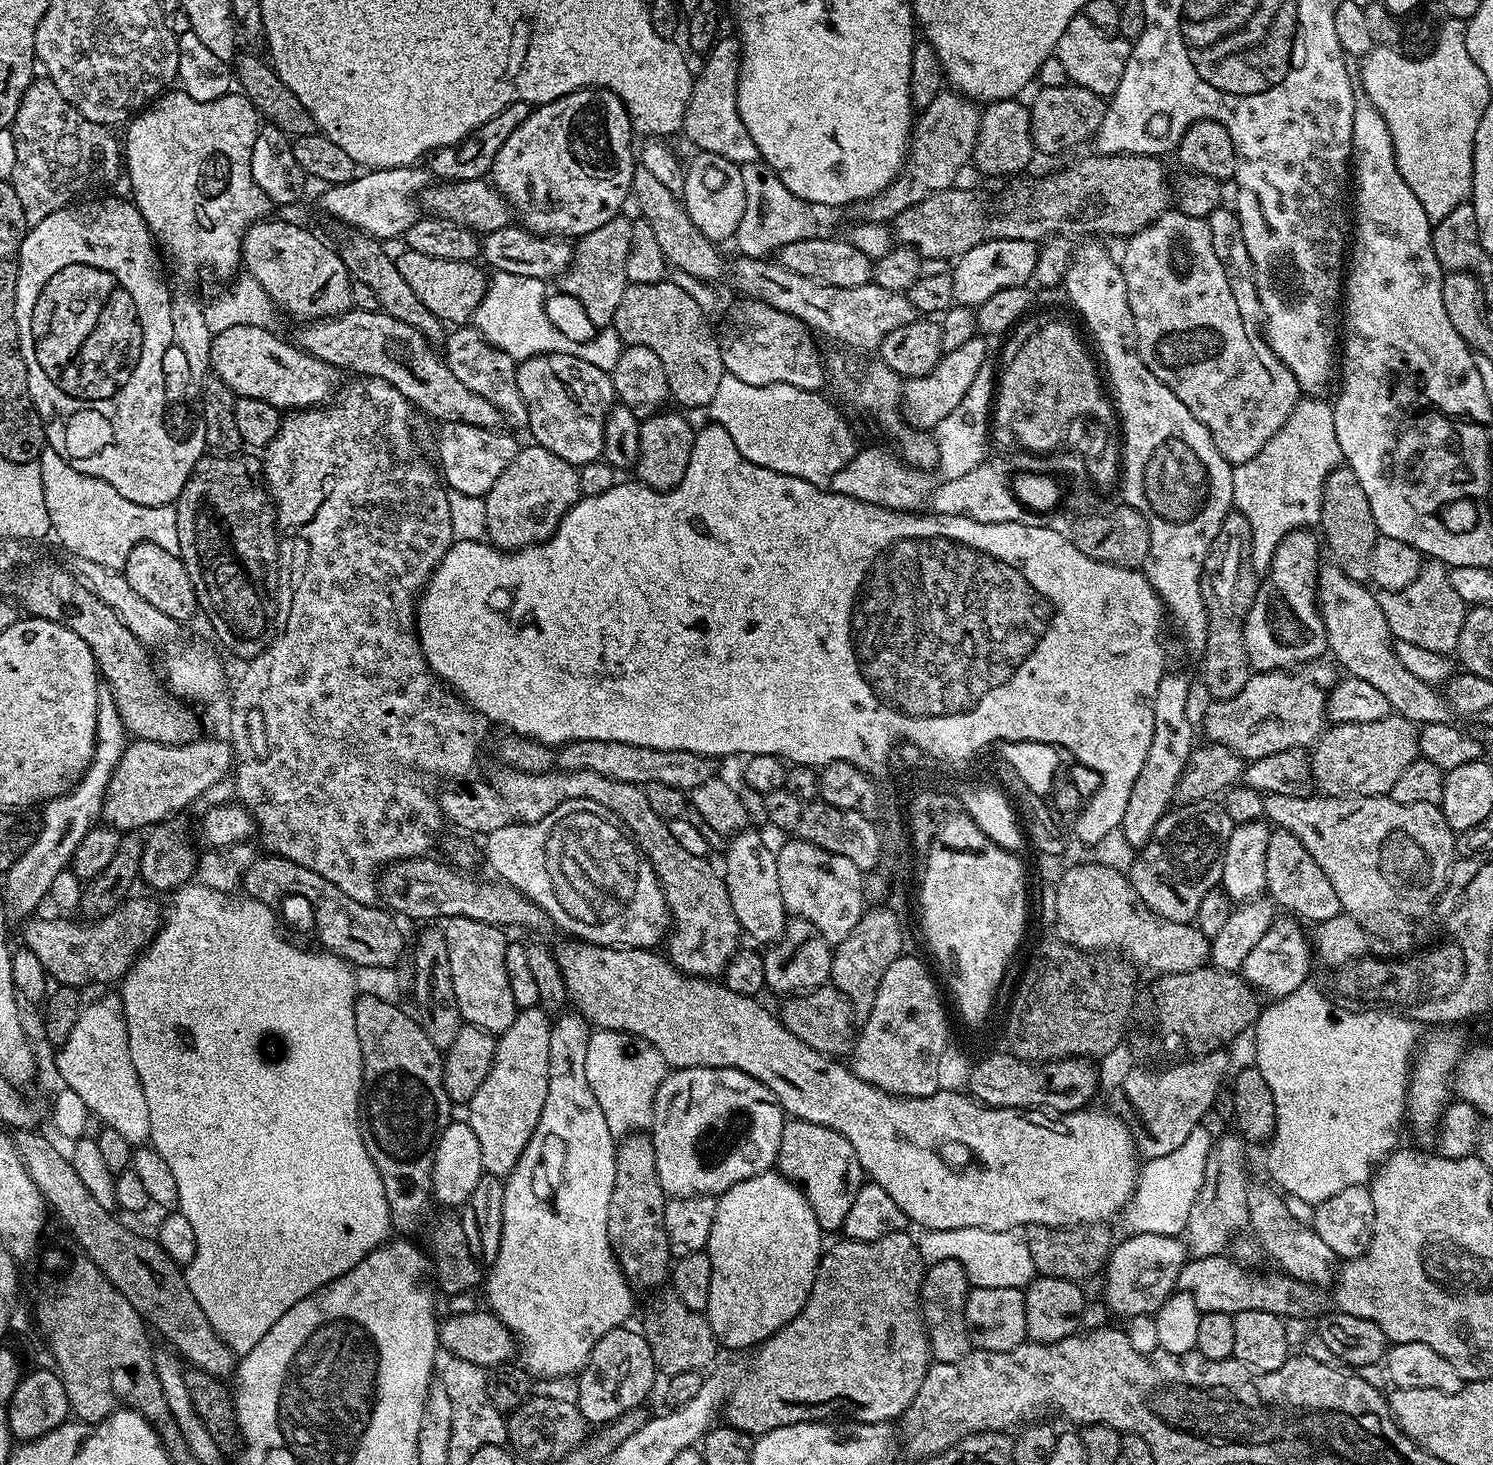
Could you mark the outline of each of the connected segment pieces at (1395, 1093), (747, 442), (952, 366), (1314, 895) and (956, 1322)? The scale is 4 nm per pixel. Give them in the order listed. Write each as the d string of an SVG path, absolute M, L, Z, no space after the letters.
M1312 982L1303 984L1298 990L1294 990L1294 994L1279 997L1279 999L1277 999L1275 1002L1269 1003L1272 1005L1270 1005L1269 1008L1267 1005L1267 1007L1261 1011L1260 1017L1256 1019L1254 1025L1254 1033L1256 1032L1256 1060L1254 1060L1254 1066L1260 1071L1262 1078L1266 1078L1266 1086L1270 1086L1270 1094L1274 1094L1274 1106L1276 1107L1276 1129L1274 1130L1271 1140L1269 1140L1266 1145L1266 1151L1268 1151L1268 1172L1270 1175L1272 1175L1273 1180L1271 1180L1271 1183L1275 1185L1275 1187L1279 1189L1281 1193L1287 1194L1289 1197L1291 1197L1293 1201L1295 1201L1294 1199L1301 1200L1302 1203L1309 1204L1309 1206L1315 1206L1321 1204L1322 1202L1326 1202L1326 1198L1334 1198L1334 1194L1338 1194L1340 1191L1346 1190L1346 1186L1358 1186L1359 1184L1367 1185L1372 1179L1372 1174L1375 1172L1377 1164L1379 1164L1389 1152L1396 1151L1398 1145L1401 1143L1400 1127L1405 1127L1406 1124L1410 1061L1413 1059L1413 1057L1415 1057L1418 1051L1418 1045L1422 1040L1422 1035L1420 1036L1420 1032L1422 1032L1421 1025L1417 1024L1415 1020L1410 1020L1408 1017L1399 1015L1392 1010L1352 1010L1356 1012L1343 1012L1342 1009L1335 1008L1334 1005L1336 1004L1333 1003L1333 1001L1329 999L1329 997L1325 995L1325 993L1321 991L1319 987L1316 989L1314 984L1315 983Z
M725 374L710 405L711 419L728 431L734 446L750 462L824 486L850 462L858 444L852 441L852 432L839 410L828 400L812 398L811 391L792 385L748 386Z
M980 338L965 342L958 350L945 352L930 374L903 381L902 411L907 422L917 429L933 430L946 414L950 414L950 410L954 410L954 406L958 406L958 402L962 402L966 390L970 390L970 382L974 382L978 370L982 370L986 363L983 343L985 341Z
M1276 830L1268 837L1266 846L1266 892L1277 909L1291 914L1302 922L1313 920L1319 926L1328 919L1341 915L1338 894L1330 884L1330 879L1322 872L1314 858L1294 836L1286 831Z
M953 1260L927 1265L920 1287L924 1326L928 1329L928 1350L937 1364L958 1362L970 1351L970 1329L966 1319L966 1298L970 1291L966 1270Z

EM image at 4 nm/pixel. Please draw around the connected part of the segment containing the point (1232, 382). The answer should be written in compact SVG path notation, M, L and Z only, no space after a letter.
M1177 210L1163 212L1153 224L1146 226L1140 232L1135 232L1133 236L1127 237L1125 244L1128 245L1124 248L1124 260L1122 256L1122 271L1126 282L1126 294L1130 298L1130 310L1134 314L1134 326L1138 334L1138 350L1142 362L1146 362L1146 366L1154 374L1154 378L1161 380L1186 406L1186 410L1190 410L1190 414L1194 414L1194 418L1198 418L1198 422L1202 422L1202 426L1206 426L1206 430L1210 430L1210 438L1214 438L1214 446L1218 446L1222 458L1226 458L1229 464L1235 466L1254 458L1254 454L1258 454L1258 450L1262 450L1262 446L1266 446L1266 442L1270 442L1270 438L1274 438L1274 434L1278 434L1278 430L1282 430L1286 418L1290 418L1294 406L1302 399L1302 393L1294 374L1281 360L1260 362L1254 356L1250 342L1246 342L1246 338L1250 334L1242 334L1240 318L1238 318L1236 306L1230 298L1232 288L1228 282L1230 278L1228 278L1224 258L1218 256L1218 260L1216 260L1216 256L1212 252L1212 248L1214 248L1212 240L1214 240L1214 234L1210 234L1210 222L1207 219L1192 219Z

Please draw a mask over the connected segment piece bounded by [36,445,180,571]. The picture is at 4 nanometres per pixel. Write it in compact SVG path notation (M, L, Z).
M48 445L40 452L36 463L42 477L53 537L56 536L71 557L121 571L130 550L144 541L152 541L164 550L179 553L175 505L141 506L130 502L108 482L74 470Z

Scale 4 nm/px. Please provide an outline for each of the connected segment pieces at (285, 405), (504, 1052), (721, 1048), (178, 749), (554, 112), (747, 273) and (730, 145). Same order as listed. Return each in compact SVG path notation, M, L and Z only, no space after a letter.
M231 325L229 329L213 335L212 349L210 350L211 371L237 396L249 396L250 398L262 398L262 402L270 402L270 406L281 410L311 409L323 405L328 395L331 397L332 380L328 377L329 365L324 361L309 356L295 343L287 344L275 336L276 332L271 328L259 328L254 325Z
M521 1008L516 1013L514 1022L505 1032L499 1033L496 1042L494 1062L490 1066L490 1074L486 1074L486 1082L478 1086L474 1098L466 1105L466 1123L474 1130L474 1138L478 1138L478 1146L482 1146L482 1166L489 1176L506 1178L514 1170L526 1144L530 1142L535 1127L542 1115L548 1090L550 1074L550 1034L553 1021L543 1008Z
M568 938L565 941L560 949L555 949L554 955L562 970L562 978L566 982L568 1000L571 1003L576 1003L575 1011L583 1016L589 1025L595 1026L597 1029L609 1028L615 1032L627 1032L629 1036L635 1036L646 1041L647 1044L654 1045L658 1054L662 1054L662 1058L672 1070L677 1068L733 1068L750 1074L775 1094L777 1102L782 1105L789 1117L814 1122L818 1126L826 1126L830 1130L842 1134L842 1138L846 1138L846 1142L850 1142L850 1146L854 1146L865 1177L871 1183L882 1186L882 1190L886 1190L886 1194L890 1194L890 1198L894 1198L894 1202L898 1202L898 1206L904 1211L909 1221L913 1225L921 1224L919 1226L921 1229L929 1232L941 1232L942 1230L981 1228L982 1230L1010 1232L1027 1229L1033 1224L1044 1224L1047 1228L1100 1226L1108 1222L1104 1220L1110 1219L1111 1216L1118 1215L1119 1217L1132 1201L1138 1173L1142 1167L1141 1161L1138 1159L1136 1137L1133 1129L1128 1129L1112 1112L1103 1112L1102 1109L1096 1108L1097 1106L1080 1108L1077 1112L1061 1112L1059 1114L1049 1114L1044 1110L1029 1110L1027 1108L989 1108L987 1104L980 1103L979 1100L963 1091L960 1093L937 1090L933 1096L892 1096L871 1085L870 1082L863 1081L852 1072L850 1067L844 1064L840 1065L839 1059L823 1056L818 1050L806 1046L806 1042L802 1042L802 1038L790 1034L790 1030L784 1025L784 1021L780 1019L779 1015L772 1013L771 1016L759 1004L761 1002L759 999L734 994L734 990L730 990L715 979L681 972L671 960L665 958L661 953L660 957L659 951L647 948L621 948L606 944L589 944L579 938Z
M197 738L191 744L159 744L133 739L122 754L104 795L102 820L117 832L139 832L167 821L174 812L192 804L203 792L229 779L234 768L231 743Z
M579 88L577 92L566 94L549 104L533 107L529 111L528 117L521 122L518 130L514 130L514 134L510 134L510 138L506 138L506 142L502 142L502 150L498 150L498 154L492 163L490 180L496 191L500 192L508 201L511 211L515 215L516 212L520 215L519 223L529 232L557 238L579 238L598 230L606 222L610 222L614 217L621 215L625 202L630 199L632 176L638 167L634 148L632 152L632 136L634 137L632 119L628 116L628 107L622 103L619 96L615 96L607 88Z
M740 256L736 264L736 284L748 298L764 301L769 306L796 316L813 333L821 332L832 340L841 340L852 348L879 349L882 338L898 326L906 326L918 318L915 306L903 292L891 292L875 282L861 288L835 288L821 284L802 274L786 270L779 262L769 262L755 256Z
M717 39L711 52L707 53L704 69L692 82L692 93L684 111L683 135L688 135L692 144L697 144L701 153L721 155L741 166L752 166L760 160L758 146L750 138L750 130L738 114L738 78L740 77L740 42L739 39Z

